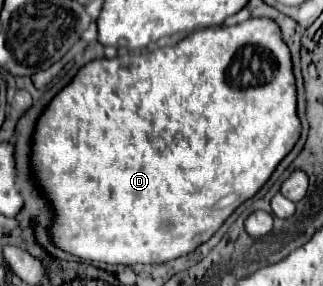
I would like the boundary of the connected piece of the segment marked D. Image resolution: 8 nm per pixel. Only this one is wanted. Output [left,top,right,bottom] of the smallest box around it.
[32,17,302,265]

